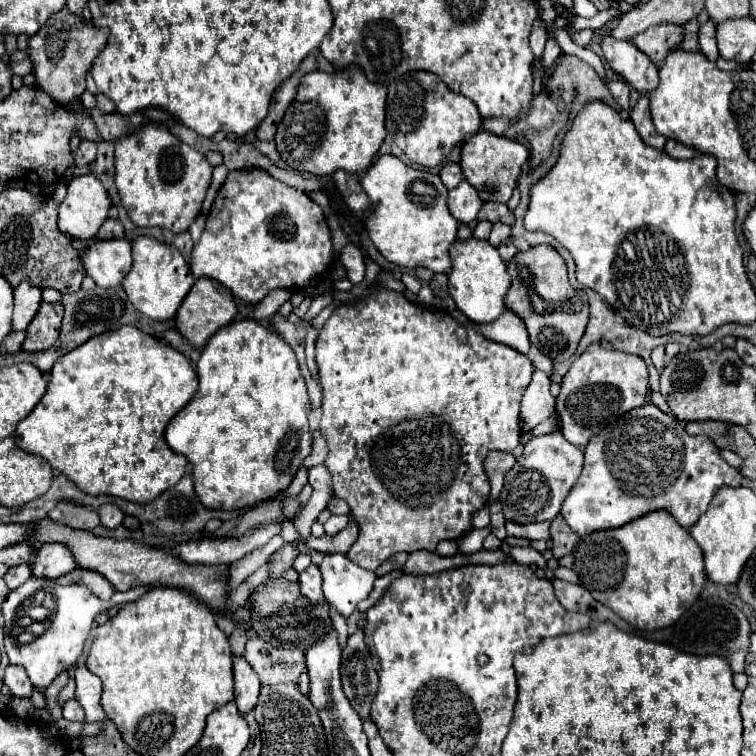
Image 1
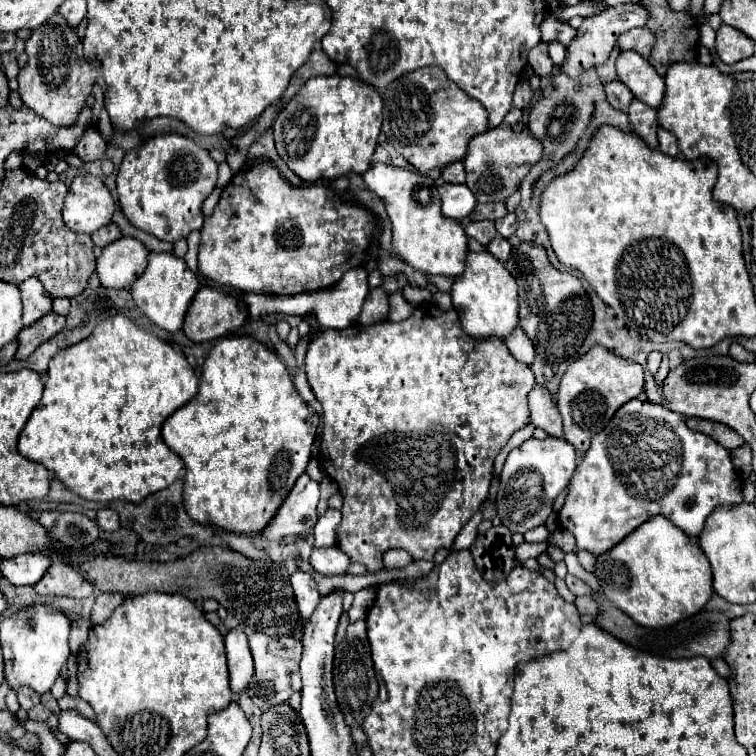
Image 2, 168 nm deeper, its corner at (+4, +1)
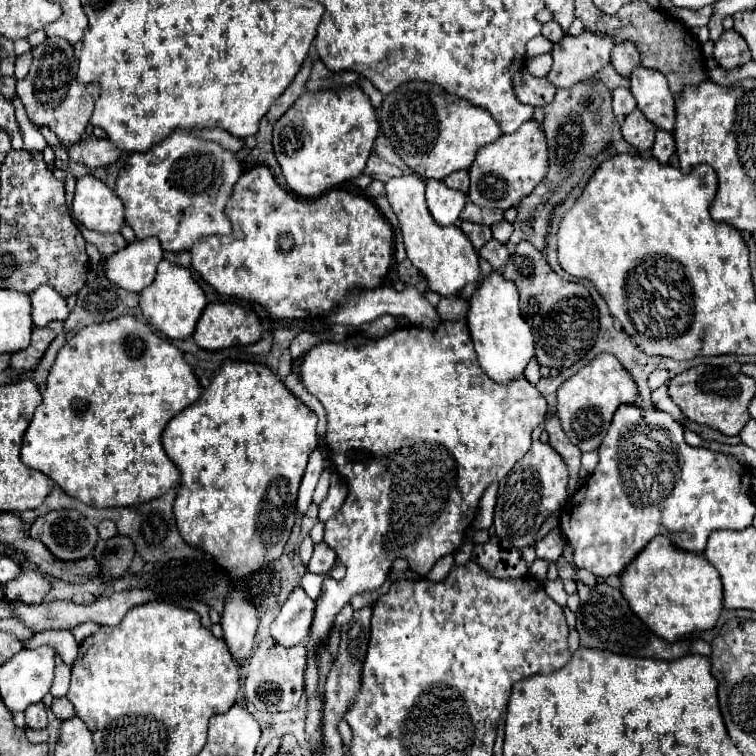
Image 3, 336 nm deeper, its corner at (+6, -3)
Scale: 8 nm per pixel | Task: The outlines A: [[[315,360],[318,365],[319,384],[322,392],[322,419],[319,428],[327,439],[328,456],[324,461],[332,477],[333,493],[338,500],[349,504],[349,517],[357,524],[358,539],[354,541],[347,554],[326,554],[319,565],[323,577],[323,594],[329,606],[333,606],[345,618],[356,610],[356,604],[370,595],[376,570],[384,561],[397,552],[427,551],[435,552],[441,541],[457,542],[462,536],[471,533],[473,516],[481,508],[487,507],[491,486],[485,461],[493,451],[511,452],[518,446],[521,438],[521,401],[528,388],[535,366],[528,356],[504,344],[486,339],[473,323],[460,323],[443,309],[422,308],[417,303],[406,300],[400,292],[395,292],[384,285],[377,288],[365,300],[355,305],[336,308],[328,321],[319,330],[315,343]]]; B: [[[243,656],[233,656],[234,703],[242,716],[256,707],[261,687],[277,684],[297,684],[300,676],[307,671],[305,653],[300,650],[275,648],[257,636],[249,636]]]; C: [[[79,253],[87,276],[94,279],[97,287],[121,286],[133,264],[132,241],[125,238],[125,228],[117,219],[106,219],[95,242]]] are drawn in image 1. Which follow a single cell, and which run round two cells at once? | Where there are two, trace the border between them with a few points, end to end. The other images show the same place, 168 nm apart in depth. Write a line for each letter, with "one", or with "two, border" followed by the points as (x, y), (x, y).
A: two, border (346, 555), (360, 566), (374, 572)
B: two, border (243, 656), (255, 672), (261, 686)
C: two, border (124, 237), (109, 239), (95, 239)

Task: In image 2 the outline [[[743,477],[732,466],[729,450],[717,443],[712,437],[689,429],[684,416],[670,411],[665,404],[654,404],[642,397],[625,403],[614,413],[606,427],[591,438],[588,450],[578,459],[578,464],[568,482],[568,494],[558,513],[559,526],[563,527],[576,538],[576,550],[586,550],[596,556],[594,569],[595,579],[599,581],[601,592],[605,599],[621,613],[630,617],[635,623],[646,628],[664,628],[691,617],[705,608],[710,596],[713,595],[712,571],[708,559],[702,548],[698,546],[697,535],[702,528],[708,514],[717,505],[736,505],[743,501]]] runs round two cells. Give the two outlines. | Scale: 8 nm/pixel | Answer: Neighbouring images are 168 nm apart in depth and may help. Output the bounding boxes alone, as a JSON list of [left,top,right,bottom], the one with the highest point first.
[[557,397,743,556],[595,515,713,628]]

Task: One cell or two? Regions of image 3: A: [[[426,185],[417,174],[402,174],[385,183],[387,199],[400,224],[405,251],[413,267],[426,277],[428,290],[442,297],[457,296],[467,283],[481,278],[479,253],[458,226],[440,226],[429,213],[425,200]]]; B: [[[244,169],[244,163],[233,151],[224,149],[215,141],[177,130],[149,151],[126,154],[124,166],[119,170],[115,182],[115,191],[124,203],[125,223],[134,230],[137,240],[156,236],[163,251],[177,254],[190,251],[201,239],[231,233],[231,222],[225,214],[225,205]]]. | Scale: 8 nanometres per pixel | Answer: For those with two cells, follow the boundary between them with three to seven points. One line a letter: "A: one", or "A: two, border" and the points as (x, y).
A: one
B: one

